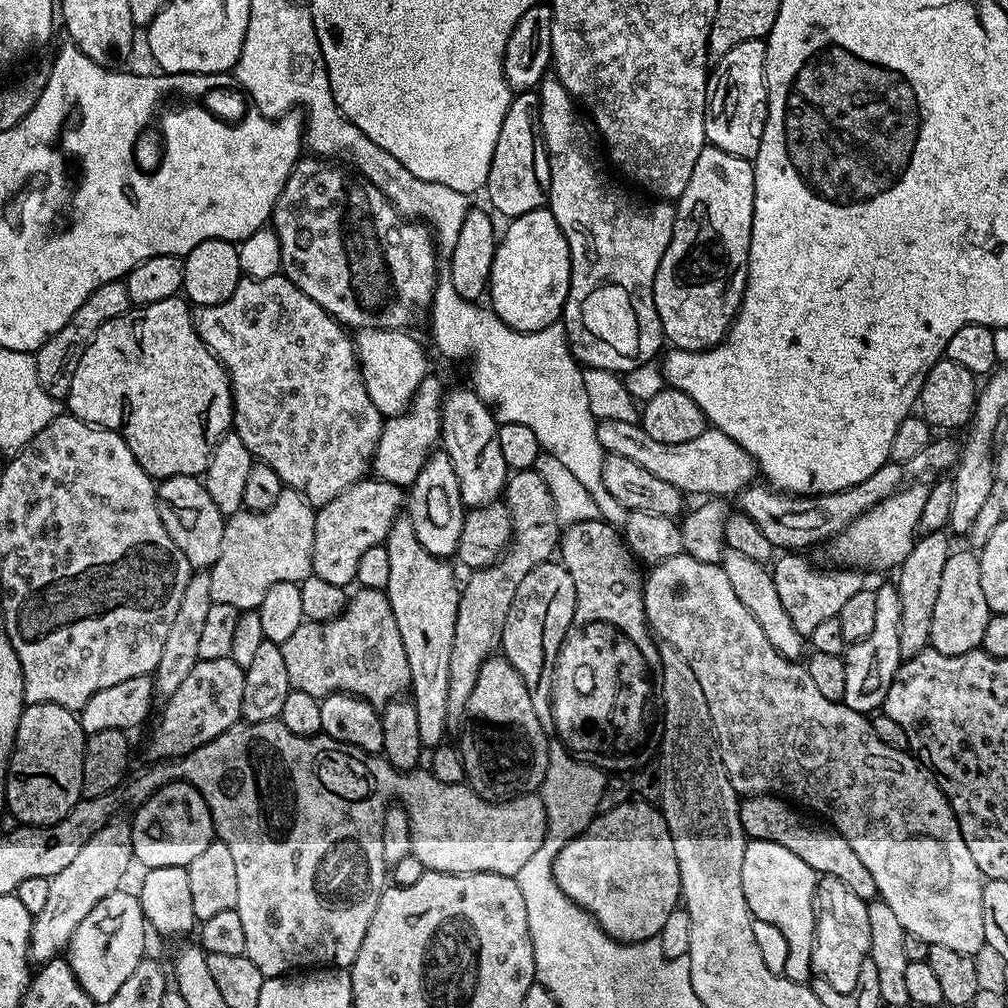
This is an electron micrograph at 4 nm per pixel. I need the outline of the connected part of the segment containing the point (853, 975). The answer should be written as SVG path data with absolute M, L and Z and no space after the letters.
M820 876L816 882L816 944L812 947L812 971L817 977L841 994L850 994L854 986L858 986L858 974L862 970L862 962L869 959L870 950L870 914L869 901L858 898L850 886L838 882L836 876Z

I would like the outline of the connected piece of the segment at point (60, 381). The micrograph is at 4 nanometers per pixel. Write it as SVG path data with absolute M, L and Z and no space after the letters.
M123 279L99 284L90 294L90 298L86 298L86 302L82 302L82 306L74 310L70 322L66 322L66 326L62 326L58 334L54 334L47 342L35 349L38 382L42 382L42 390L46 390L46 394L50 394L58 401L67 401L70 394L70 382L74 382L74 370L78 370L78 362L86 346L102 325L128 311L131 304L128 285Z

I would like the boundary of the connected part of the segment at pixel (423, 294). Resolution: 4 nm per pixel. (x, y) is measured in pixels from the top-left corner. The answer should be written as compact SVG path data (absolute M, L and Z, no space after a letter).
M312 154L305 155L297 160L290 178L286 178L286 186L282 186L282 194L278 198L270 217L271 227L280 243L280 271L286 279L294 282L294 286L298 286L298 290L302 290L302 294L306 294L306 298L314 298L314 302L318 302L318 306L322 306L322 310L326 310L335 320L340 321L341 325L347 326L349 329L411 329L411 324L420 316L420 308L427 309L431 305L432 296L435 294L438 279L438 271L436 272L438 249L433 233L430 231L429 225L400 216L398 210L384 196L384 192L378 190L375 184L369 184L367 180L357 178L355 175L352 175L353 177L347 176L342 169L335 168L332 164L335 163L324 158L317 158Z

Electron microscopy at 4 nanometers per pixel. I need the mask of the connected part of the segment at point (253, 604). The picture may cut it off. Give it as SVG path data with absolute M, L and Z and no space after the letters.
M285 488L282 494L278 494L278 502L274 502L274 506L270 506L270 510L266 510L265 512L241 510L227 517L224 525L224 533L222 534L222 550L218 554L216 563L212 565L208 572L208 577L210 578L210 598L212 602L214 604L229 604L241 610L256 610L259 609L262 598L266 598L266 590L270 590L270 586L275 586L277 582L294 582L295 584L299 584L300 581L312 575L312 547L314 546L315 521L316 508L301 492L295 492L293 488Z

